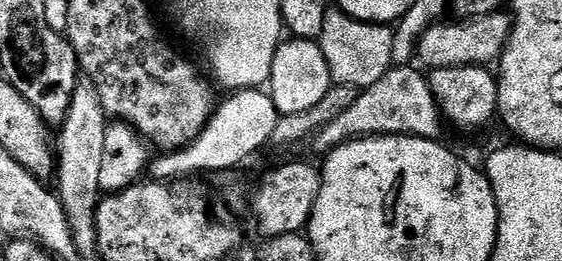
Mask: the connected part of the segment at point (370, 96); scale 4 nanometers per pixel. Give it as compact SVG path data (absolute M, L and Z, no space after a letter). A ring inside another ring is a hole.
M412 64L392 67L377 83L360 90L355 103L351 103L351 107L347 107L347 111L343 111L339 119L320 129L317 136L312 138L311 145L314 145L321 155L328 155L340 145L358 141L360 137L440 138L441 125L443 126L441 108L437 106L428 76L420 68L413 68Z

